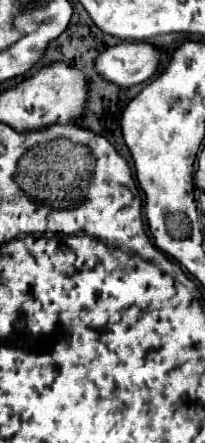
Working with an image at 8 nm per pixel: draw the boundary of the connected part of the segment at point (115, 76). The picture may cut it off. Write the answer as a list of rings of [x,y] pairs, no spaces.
[[[146,41],[120,43],[96,59],[96,69],[104,79],[126,89],[152,79],[158,73],[160,59],[160,49]]]

